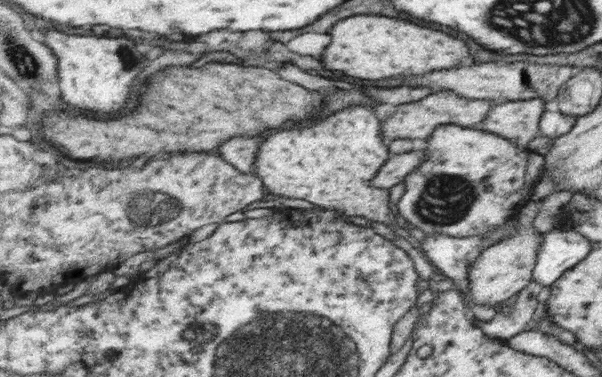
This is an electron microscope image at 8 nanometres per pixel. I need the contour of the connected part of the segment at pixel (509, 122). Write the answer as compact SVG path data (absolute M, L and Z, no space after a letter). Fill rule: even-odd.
M540 98L497 102L490 115L476 127L504 136L524 147L536 137L538 129L541 129L540 122L546 111L545 102Z

